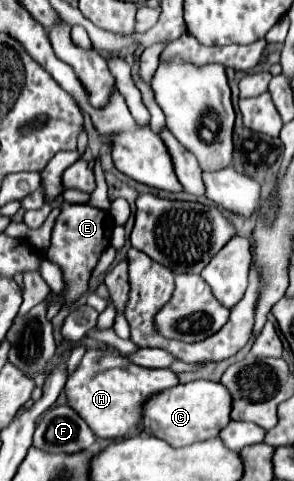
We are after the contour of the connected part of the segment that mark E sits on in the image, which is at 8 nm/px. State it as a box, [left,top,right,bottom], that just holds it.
[47,202,113,306]

